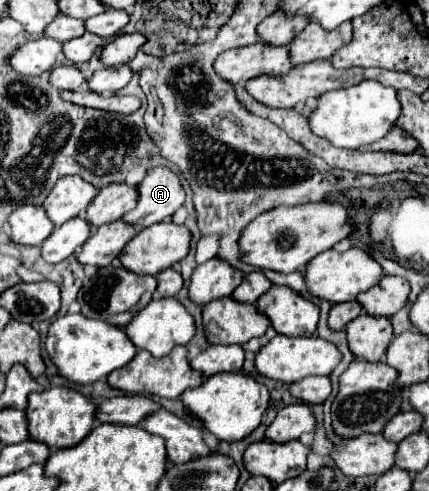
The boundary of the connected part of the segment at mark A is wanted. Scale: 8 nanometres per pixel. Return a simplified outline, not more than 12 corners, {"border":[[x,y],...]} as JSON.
{"border":[[151,168],[137,206],[123,216],[135,230],[171,218],[185,202],[179,176]]}

